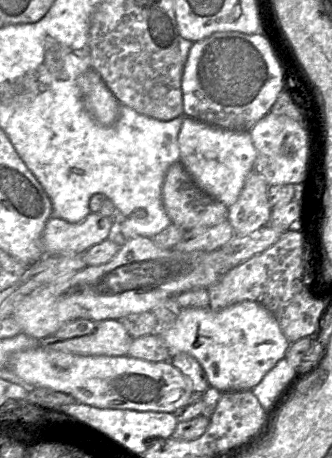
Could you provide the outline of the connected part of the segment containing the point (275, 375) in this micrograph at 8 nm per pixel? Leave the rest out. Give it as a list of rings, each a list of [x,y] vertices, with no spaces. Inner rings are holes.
[[[284,358],[251,390],[264,410],[271,406],[275,397],[292,377],[295,370],[296,369],[290,365],[287,359]]]

